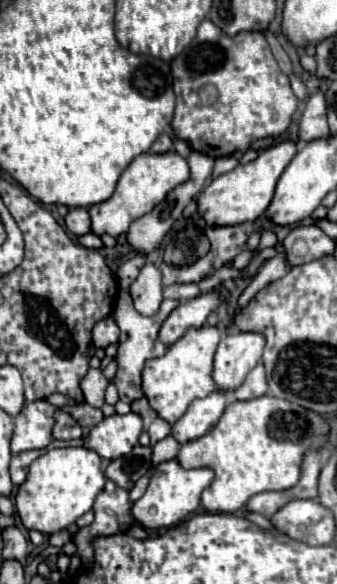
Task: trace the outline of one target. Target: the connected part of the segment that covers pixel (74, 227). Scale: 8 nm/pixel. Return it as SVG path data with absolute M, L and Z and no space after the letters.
M72 208L64 220L66 220L66 228L76 236L90 232L90 216L86 208Z

